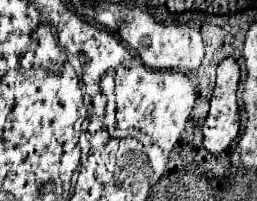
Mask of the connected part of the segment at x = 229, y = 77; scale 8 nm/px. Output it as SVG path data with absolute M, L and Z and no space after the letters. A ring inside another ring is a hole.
M225 58L217 68L217 86L211 98L211 110L203 124L203 143L211 154L221 154L229 148L239 132L239 64L235 58Z

